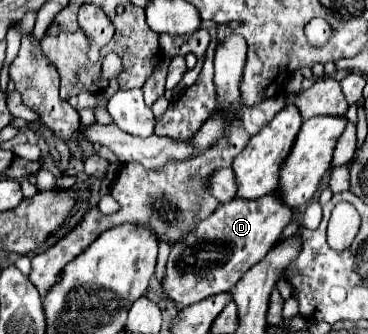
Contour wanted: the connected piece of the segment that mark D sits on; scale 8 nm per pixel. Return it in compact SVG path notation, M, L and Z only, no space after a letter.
M267 193L257 201L233 199L221 203L195 231L171 247L161 297L173 301L177 307L189 307L211 295L231 293L243 273L259 263L277 243L289 221L291 209L275 193Z

